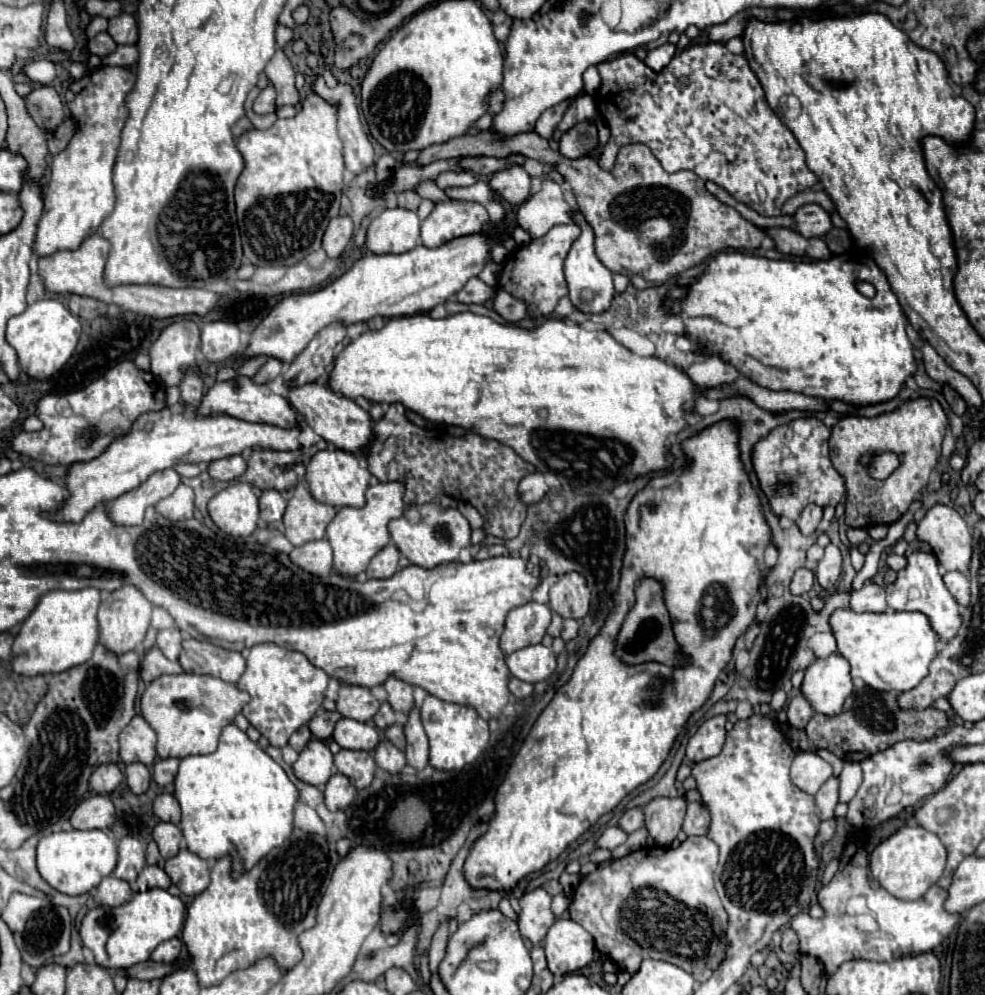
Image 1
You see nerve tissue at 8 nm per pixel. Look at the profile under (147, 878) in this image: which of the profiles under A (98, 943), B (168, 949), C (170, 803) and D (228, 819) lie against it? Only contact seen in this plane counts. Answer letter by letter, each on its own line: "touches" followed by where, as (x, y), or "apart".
A: touches (151, 888)
B: apart
C: apart
D: apart

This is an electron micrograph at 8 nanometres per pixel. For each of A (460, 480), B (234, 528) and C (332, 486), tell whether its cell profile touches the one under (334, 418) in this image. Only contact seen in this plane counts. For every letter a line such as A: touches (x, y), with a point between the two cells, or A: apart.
A: touches (368, 440)
B: apart
C: touches (348, 450)

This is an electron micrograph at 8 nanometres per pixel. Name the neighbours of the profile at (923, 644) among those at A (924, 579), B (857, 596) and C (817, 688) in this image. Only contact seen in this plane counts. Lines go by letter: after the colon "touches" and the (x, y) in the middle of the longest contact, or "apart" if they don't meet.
A: touches (926, 619)
B: touches (867, 611)
C: touches (849, 665)

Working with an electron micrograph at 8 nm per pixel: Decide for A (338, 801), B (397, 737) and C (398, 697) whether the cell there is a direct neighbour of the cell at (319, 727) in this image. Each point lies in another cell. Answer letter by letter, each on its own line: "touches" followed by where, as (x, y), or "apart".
A: apart
B: apart
C: apart

